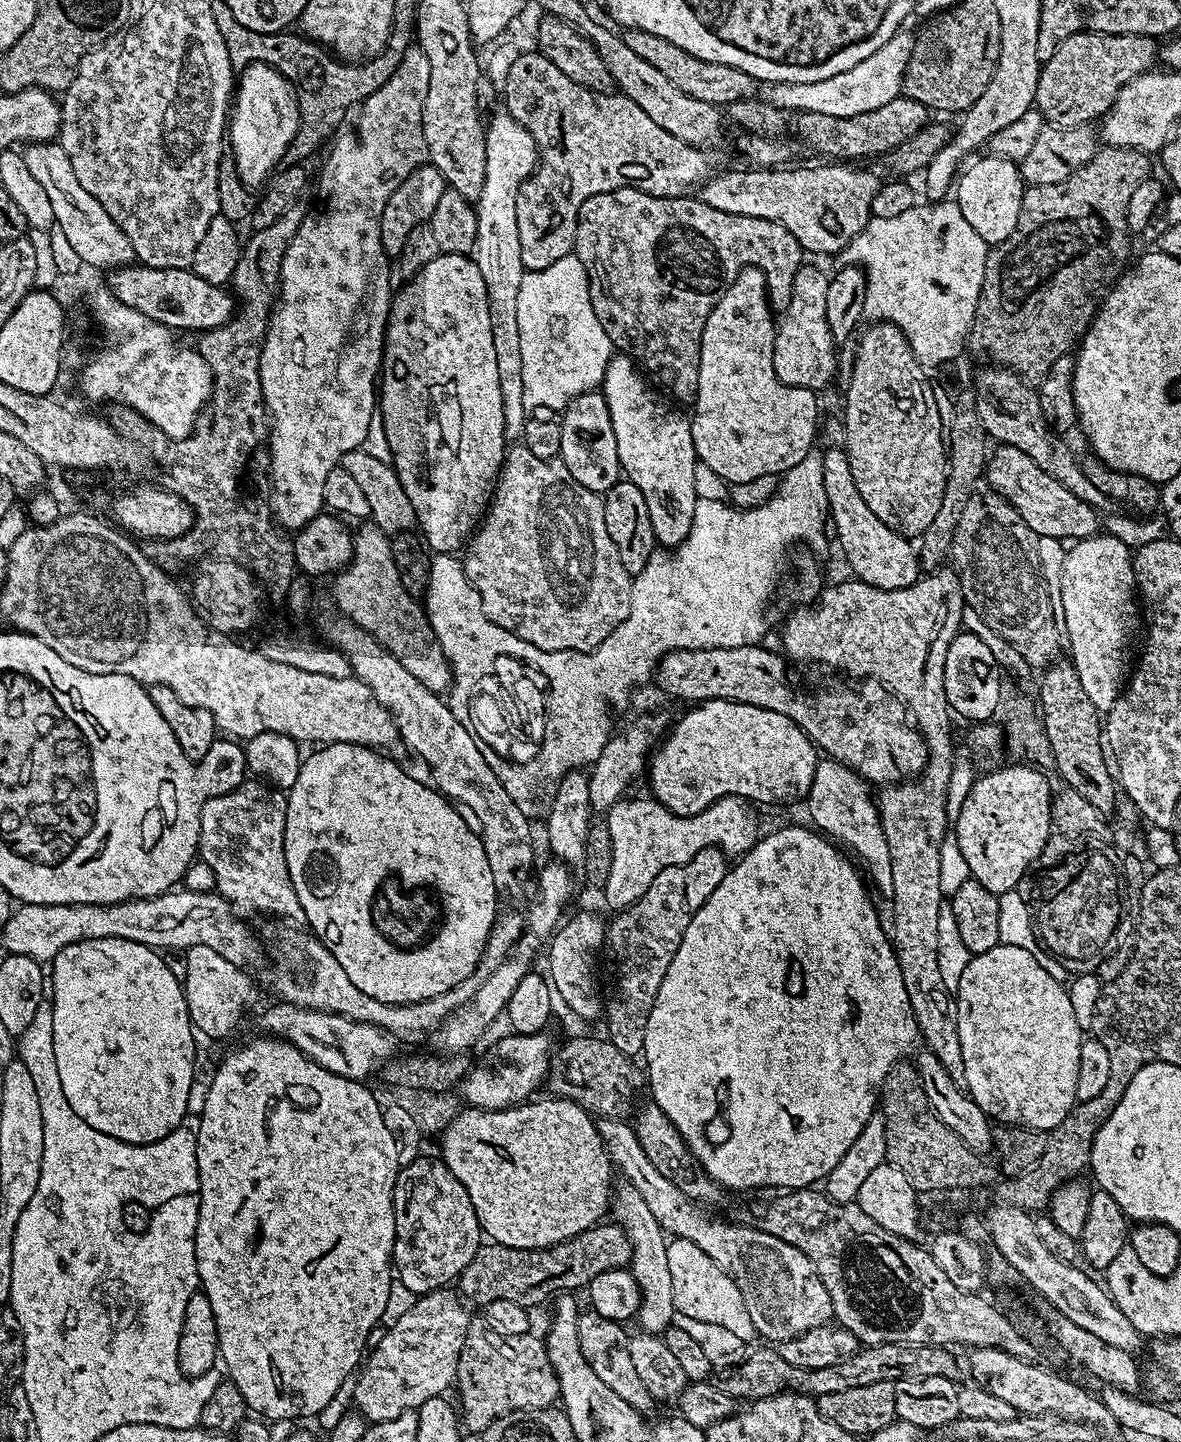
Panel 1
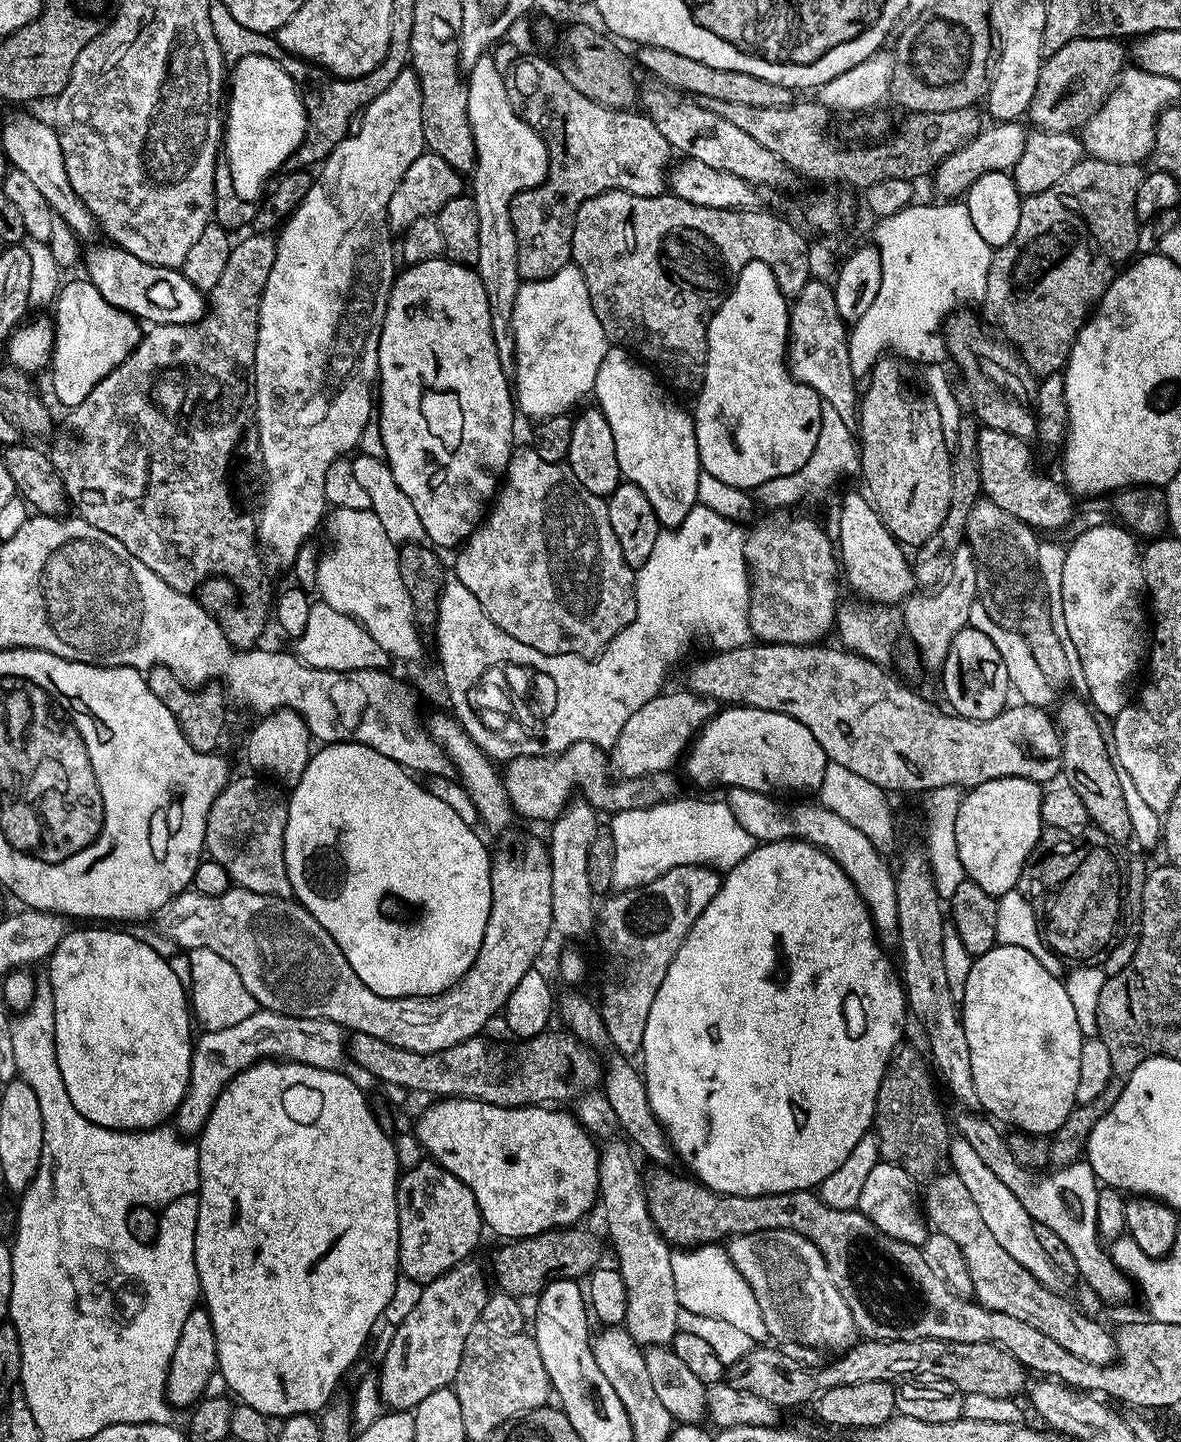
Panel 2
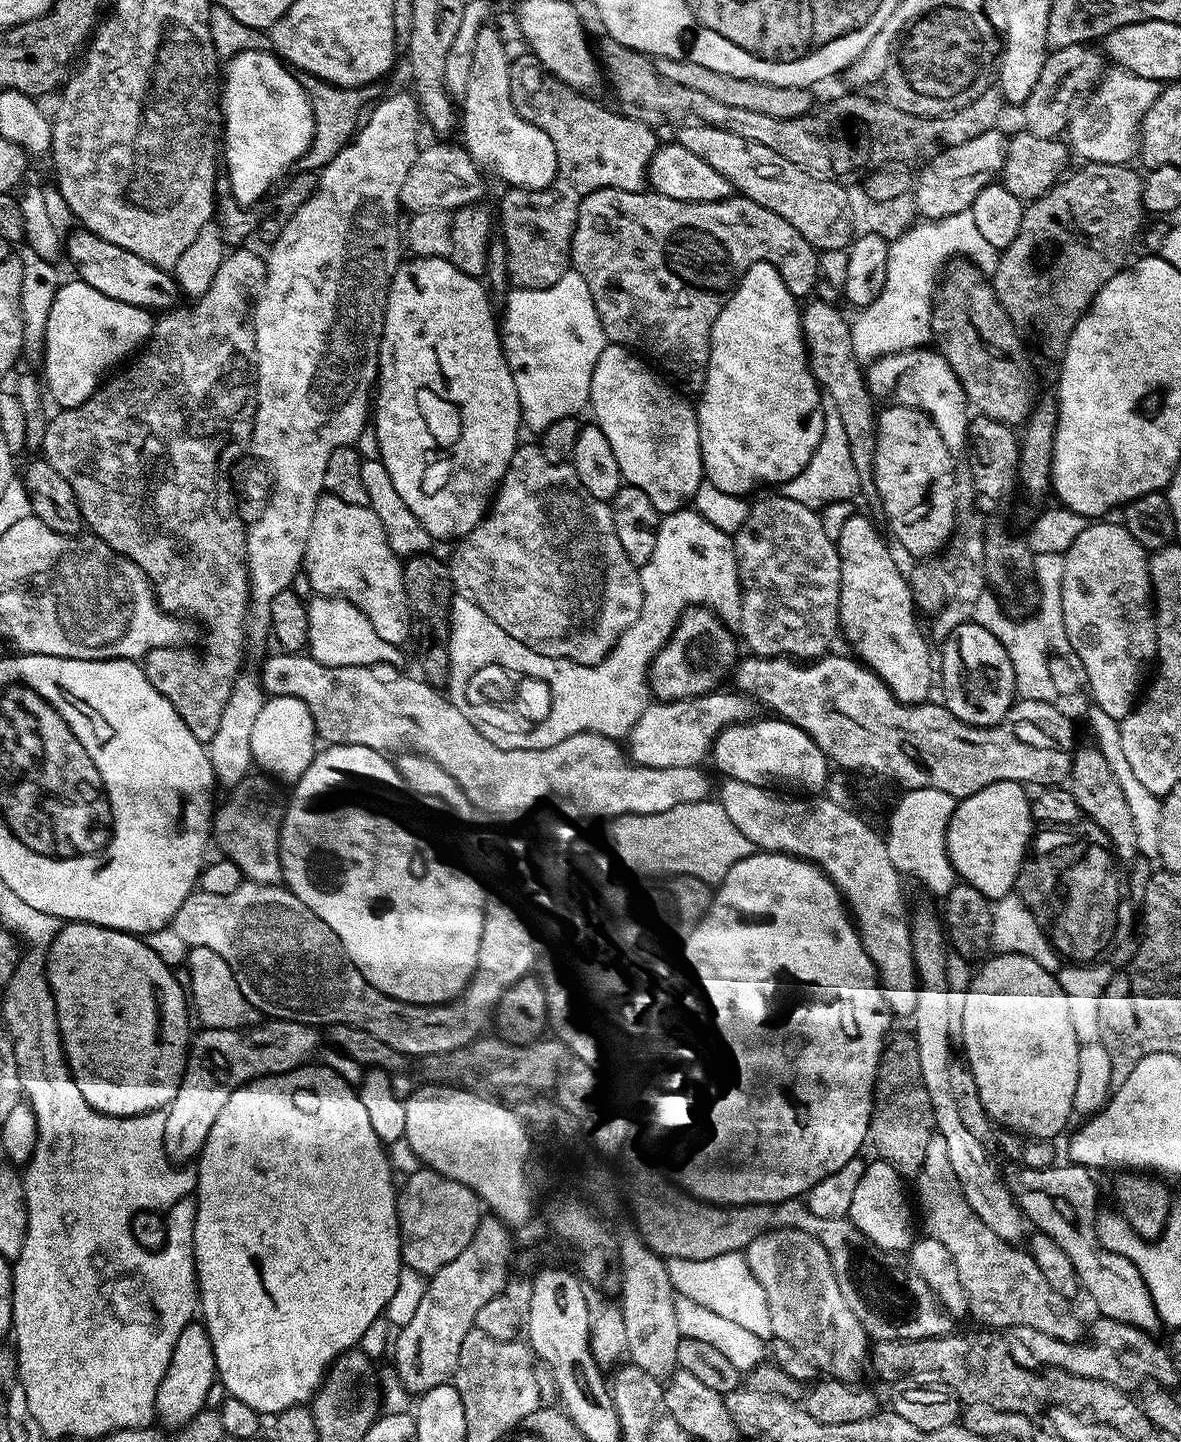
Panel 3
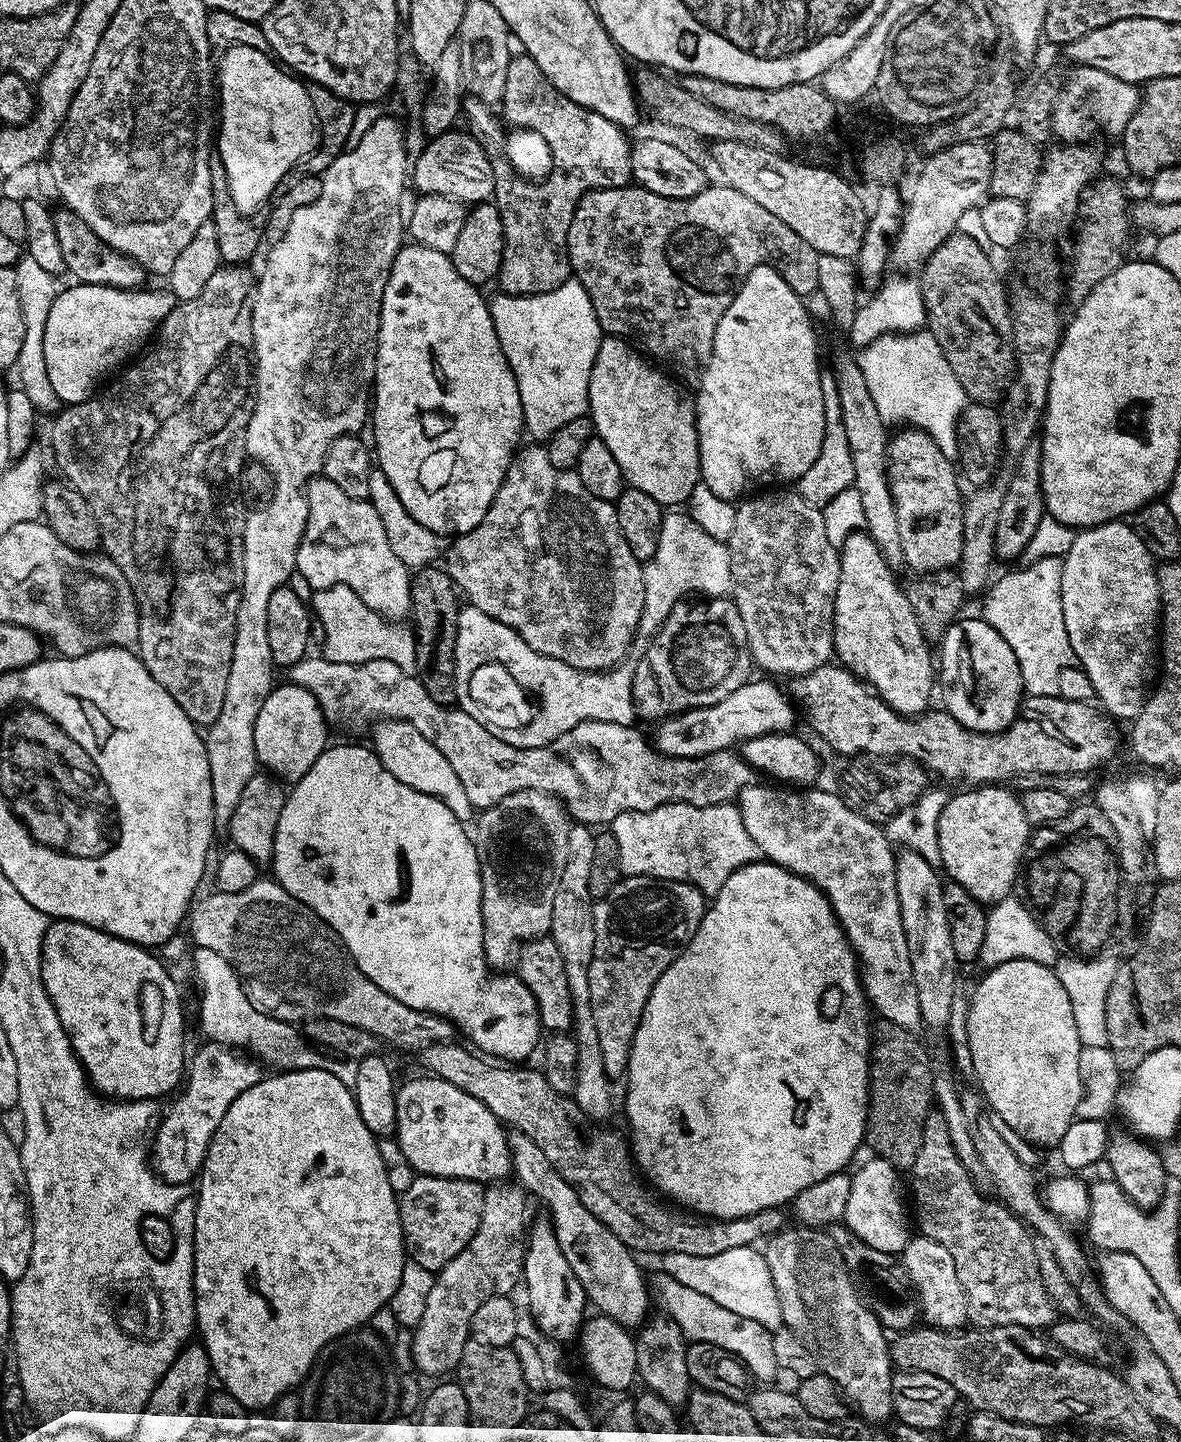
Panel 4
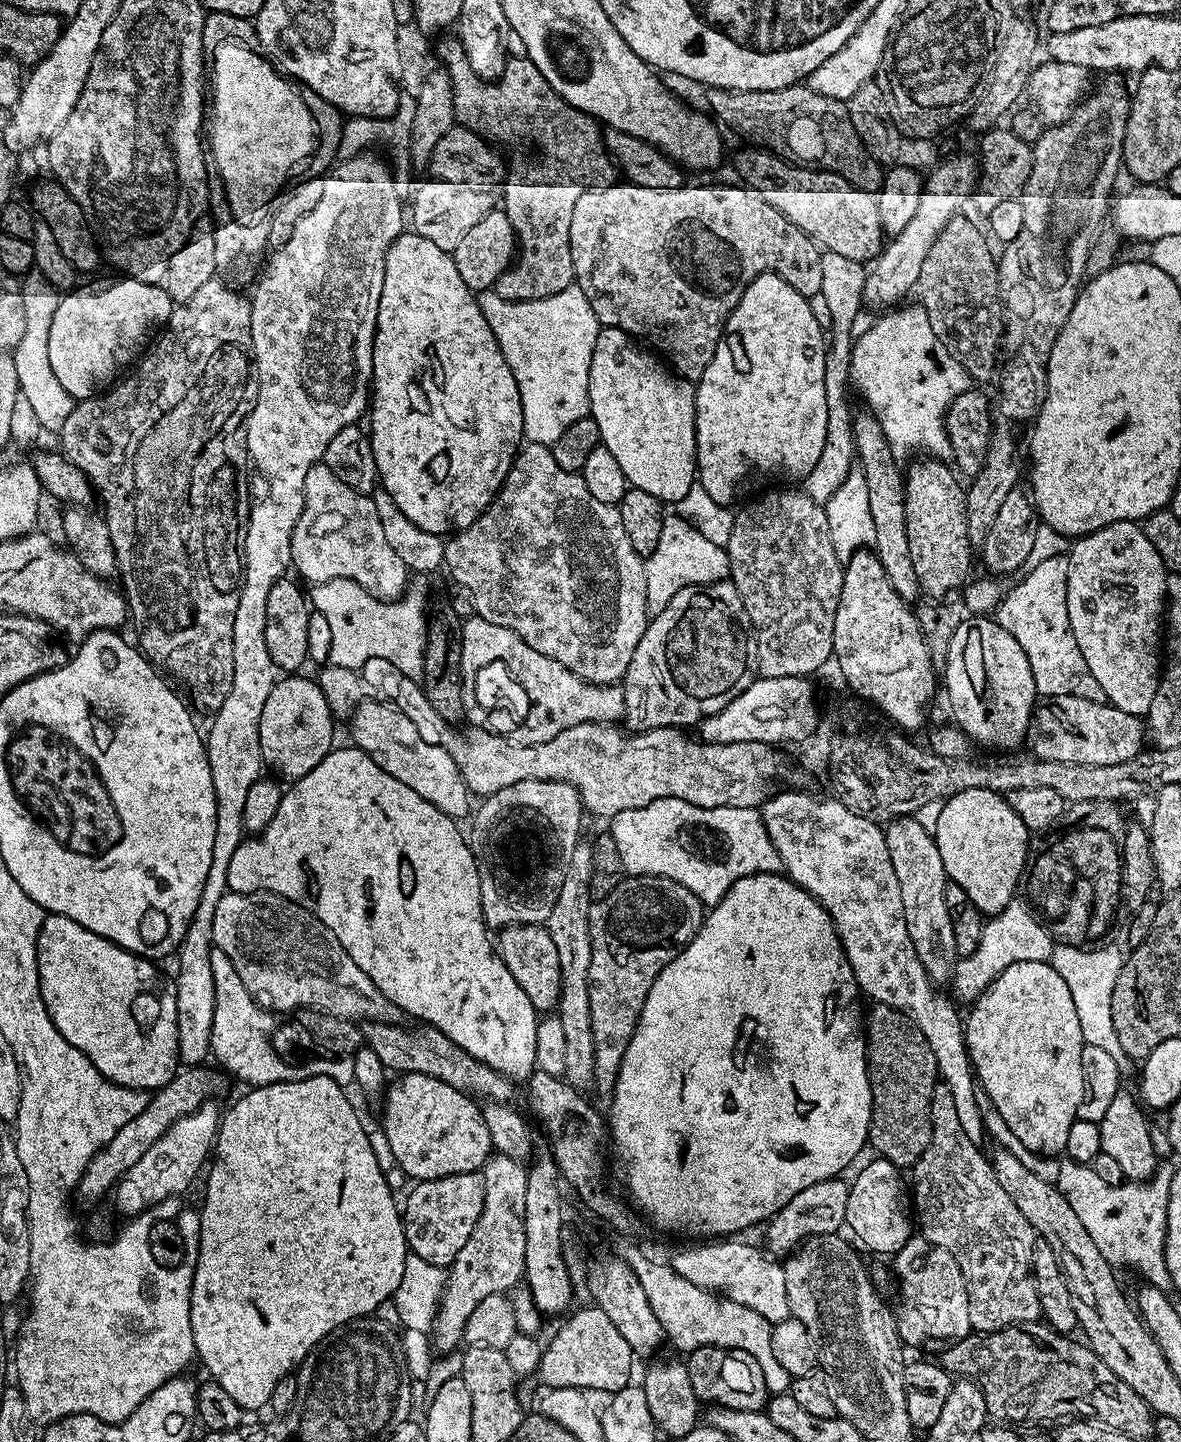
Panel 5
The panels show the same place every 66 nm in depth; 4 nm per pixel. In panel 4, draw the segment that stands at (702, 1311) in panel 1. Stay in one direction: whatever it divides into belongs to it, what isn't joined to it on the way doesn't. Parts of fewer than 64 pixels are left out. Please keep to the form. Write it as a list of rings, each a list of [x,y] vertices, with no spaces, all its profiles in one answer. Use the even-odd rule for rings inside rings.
[[[738,1247],[737,1249],[726,1250],[725,1253],[714,1254],[711,1257],[668,1254],[663,1255],[661,1261],[666,1272],[664,1274],[667,1277],[682,1283],[687,1289],[705,1294],[706,1297],[713,1299],[726,1310],[738,1314],[739,1317],[749,1318],[755,1324],[762,1325],[771,1332],[779,1331],[783,1325],[780,1305],[776,1308],[760,1308],[760,1304],[756,1304],[756,1300],[752,1300],[752,1292],[756,1292],[756,1288],[752,1288],[752,1280],[748,1280],[748,1276],[752,1276],[752,1272],[764,1272],[764,1276],[768,1276],[768,1288],[773,1288],[772,1296],[777,1294],[769,1266],[766,1265],[764,1255],[757,1247]],[[732,1252],[748,1252],[748,1256],[736,1256],[736,1260],[740,1260],[740,1276],[736,1276],[736,1272],[732,1272]],[[740,1280],[748,1280],[748,1284],[744,1284],[744,1288],[740,1288]],[[764,1312],[768,1312],[768,1316],[764,1316]],[[772,1312],[776,1312],[776,1316],[772,1316]]]

